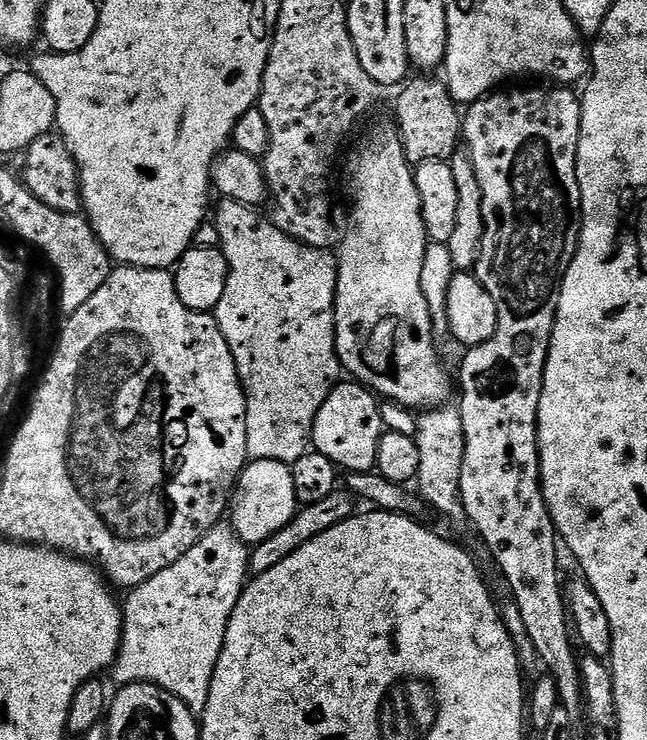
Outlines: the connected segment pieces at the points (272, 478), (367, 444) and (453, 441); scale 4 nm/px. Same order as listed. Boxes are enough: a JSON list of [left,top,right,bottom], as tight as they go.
[[230,460,298,546],[310,383,385,474],[414,406,465,521]]

